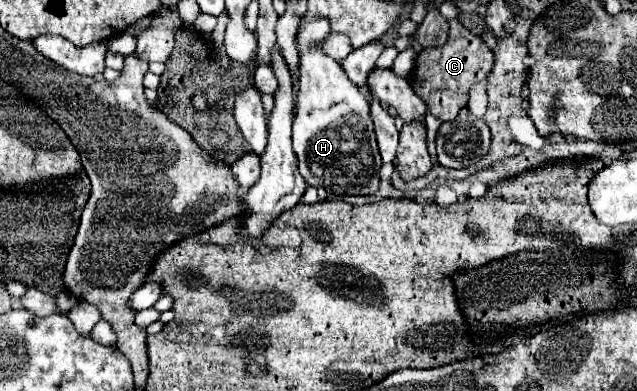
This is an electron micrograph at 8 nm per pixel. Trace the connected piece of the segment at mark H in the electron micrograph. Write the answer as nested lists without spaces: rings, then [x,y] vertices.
[[[327,18],[315,22],[299,22],[297,30],[297,48],[299,48],[299,76],[297,76],[297,110],[293,120],[293,150],[299,158],[301,176],[305,176],[307,188],[301,201],[305,204],[318,202],[316,188],[325,188],[331,194],[375,194],[379,186],[381,156],[375,140],[373,120],[371,120],[371,102],[369,94],[363,92],[357,84],[349,80],[343,66],[323,52],[323,42],[329,38],[331,28]]]

